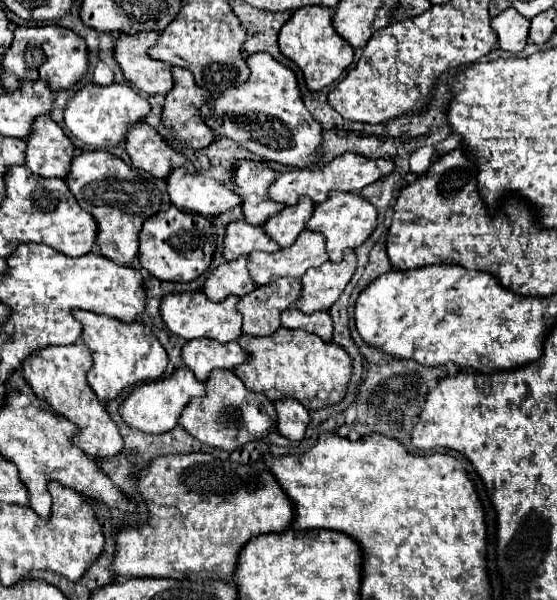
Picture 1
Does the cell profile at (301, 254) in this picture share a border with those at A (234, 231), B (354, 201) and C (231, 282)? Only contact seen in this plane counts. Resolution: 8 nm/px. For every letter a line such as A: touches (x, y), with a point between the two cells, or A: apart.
A: touches (264, 251)
B: touches (325, 240)
C: touches (249, 273)

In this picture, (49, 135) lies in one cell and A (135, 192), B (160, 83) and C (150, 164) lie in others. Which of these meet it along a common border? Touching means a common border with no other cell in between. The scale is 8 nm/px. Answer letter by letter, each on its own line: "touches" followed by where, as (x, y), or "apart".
A: touches (70, 163)
B: apart
C: apart

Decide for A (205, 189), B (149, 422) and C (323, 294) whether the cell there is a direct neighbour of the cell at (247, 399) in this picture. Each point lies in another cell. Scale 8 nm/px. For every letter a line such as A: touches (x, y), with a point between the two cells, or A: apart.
A: apart
B: touches (191, 399)
C: apart

